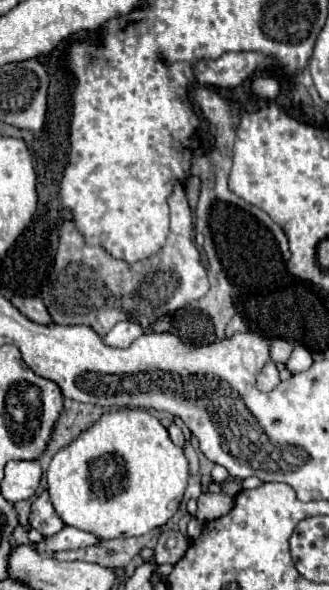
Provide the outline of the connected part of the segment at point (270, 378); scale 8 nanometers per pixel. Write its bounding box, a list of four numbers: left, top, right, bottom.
[258,362,280,392]

